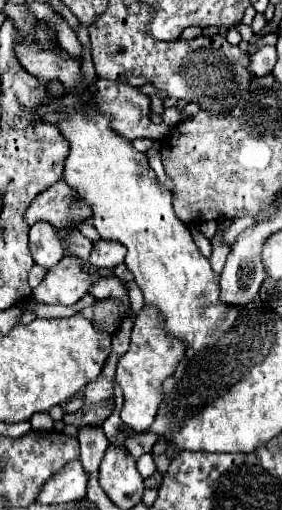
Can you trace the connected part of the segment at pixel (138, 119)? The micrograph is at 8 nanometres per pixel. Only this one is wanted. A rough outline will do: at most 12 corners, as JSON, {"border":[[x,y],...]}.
{"border":[[97,81],[97,107],[125,139],[163,137],[151,97],[127,83]]}

